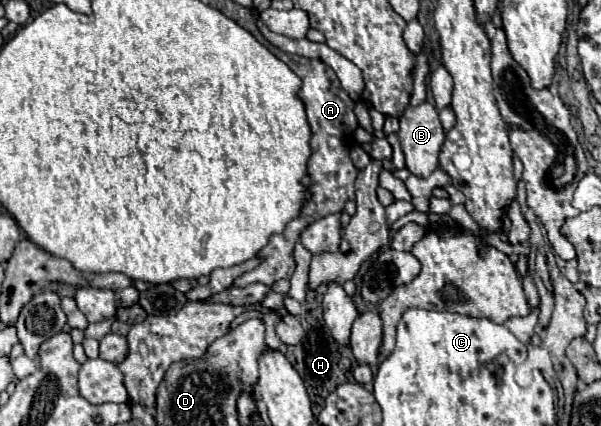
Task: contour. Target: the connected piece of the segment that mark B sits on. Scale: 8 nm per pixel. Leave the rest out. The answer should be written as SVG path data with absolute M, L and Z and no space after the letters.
M422 102L416 108L408 106L400 116L398 138L410 174L426 178L438 168L438 152L444 142L444 128L438 120L436 106L428 102Z

